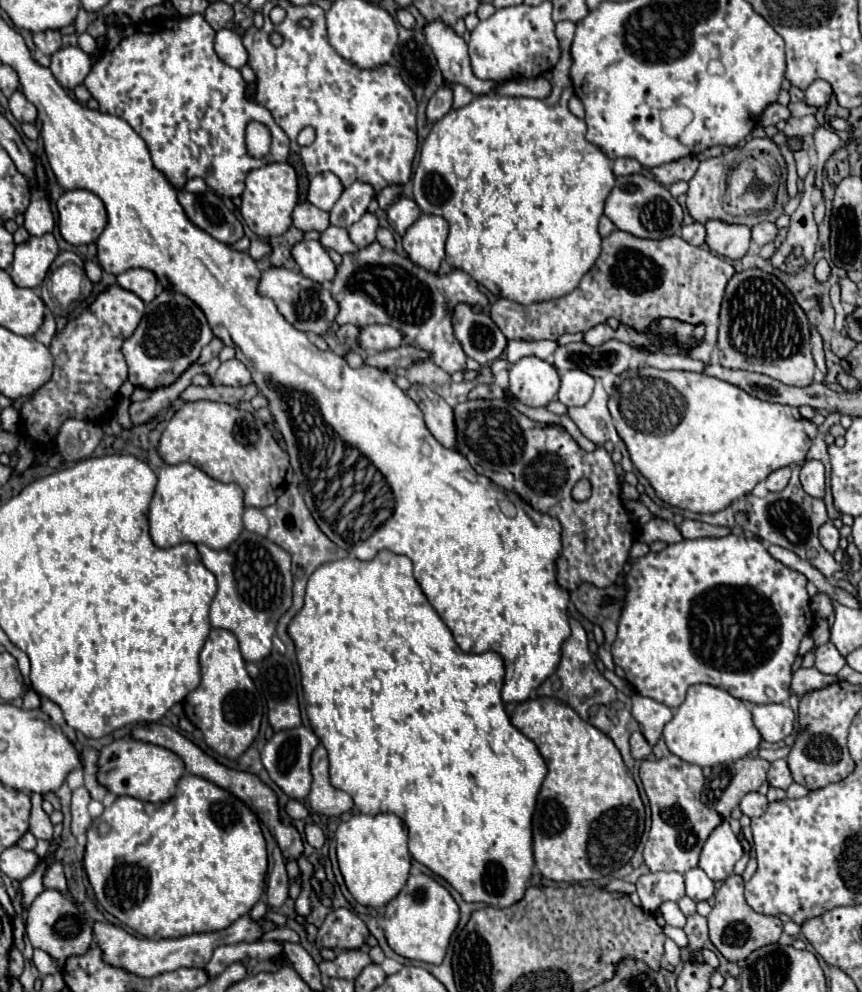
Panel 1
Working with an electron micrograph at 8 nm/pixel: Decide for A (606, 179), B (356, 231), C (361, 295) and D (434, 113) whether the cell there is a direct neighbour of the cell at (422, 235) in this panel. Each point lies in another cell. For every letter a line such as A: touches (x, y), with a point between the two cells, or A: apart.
A: touches (448, 229)
B: apart
C: touches (418, 265)
D: apart

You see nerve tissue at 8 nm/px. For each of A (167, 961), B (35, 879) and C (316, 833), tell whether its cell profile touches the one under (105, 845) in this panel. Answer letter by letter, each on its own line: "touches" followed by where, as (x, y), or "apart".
A: touches (182, 935)
B: apart
C: apart

